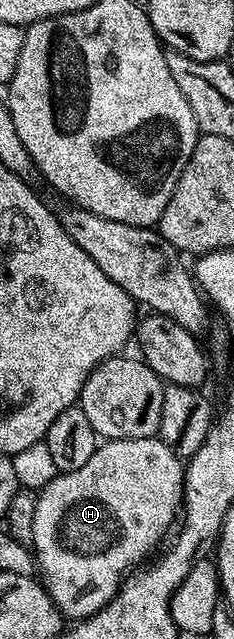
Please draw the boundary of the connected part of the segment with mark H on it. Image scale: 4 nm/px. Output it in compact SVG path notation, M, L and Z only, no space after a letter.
M157 436L152 438L111 438L99 445L98 451L94 453L92 460L88 460L88 464L84 464L84 468L59 472L47 486L37 491L35 498L38 499L34 502L34 515L30 518L30 538L34 541L34 544L32 543L32 553L37 562L37 573L40 575L40 581L52 596L52 600L61 612L63 619L85 620L91 618L93 614L99 614L118 594L118 589L122 587L128 572L133 571L144 560L141 560L141 558L150 553L150 555L153 555L167 541L168 535L171 533L170 525L173 522L175 525L180 518L182 489L185 479L186 471L183 459L174 454L172 448L164 445L161 438Z

